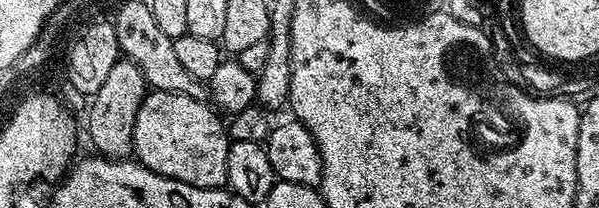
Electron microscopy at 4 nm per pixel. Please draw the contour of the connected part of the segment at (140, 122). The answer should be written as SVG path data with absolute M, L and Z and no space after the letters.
M147 92L136 111L133 156L138 164L165 177L201 189L221 189L226 185L231 142L221 119L206 101L197 101L186 93Z

